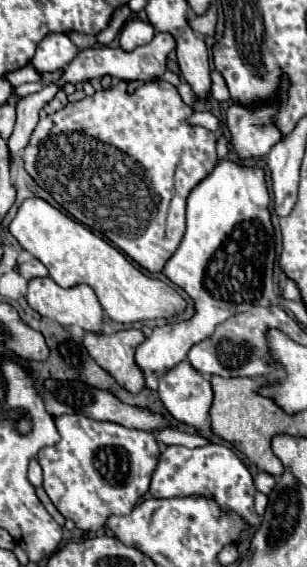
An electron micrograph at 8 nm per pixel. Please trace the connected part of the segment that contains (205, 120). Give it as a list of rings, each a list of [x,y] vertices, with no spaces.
[[[201,111],[201,113],[195,113],[189,117],[189,123],[191,125],[201,125],[209,131],[217,131],[219,129],[219,119],[213,115],[213,113],[207,113],[207,111]]]

